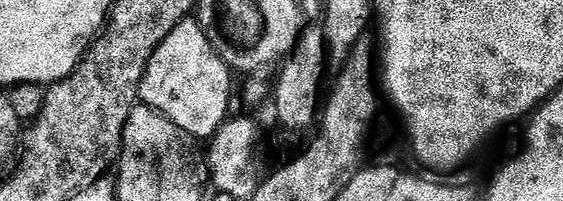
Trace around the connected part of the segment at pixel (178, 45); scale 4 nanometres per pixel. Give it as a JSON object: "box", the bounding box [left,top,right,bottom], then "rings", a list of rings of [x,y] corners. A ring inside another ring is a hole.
{"box":[140,20,234,140],"rings":[[[185,20],[176,25],[174,32],[170,32],[170,36],[166,36],[162,44],[158,44],[154,56],[150,56],[146,76],[142,76],[140,85],[140,102],[152,110],[162,112],[191,138],[211,140],[225,119],[229,117],[228,105],[232,102],[232,78],[234,79],[233,71],[229,70],[222,56],[218,56],[206,32],[200,27],[199,21]]]}

